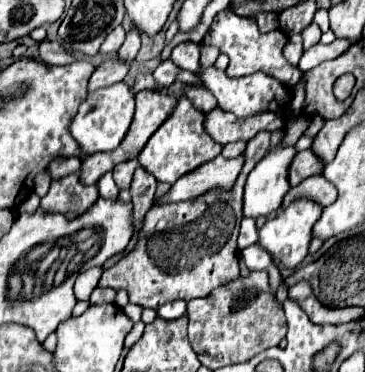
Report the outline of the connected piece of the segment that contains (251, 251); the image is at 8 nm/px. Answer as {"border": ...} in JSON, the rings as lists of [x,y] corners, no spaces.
{"border":[[[258,244],[248,246],[242,250],[244,256],[244,264],[248,266],[248,270],[268,270],[270,272],[270,282],[272,282],[272,293],[275,295],[280,284],[280,270],[278,266],[272,262],[270,254],[260,248]]]}

